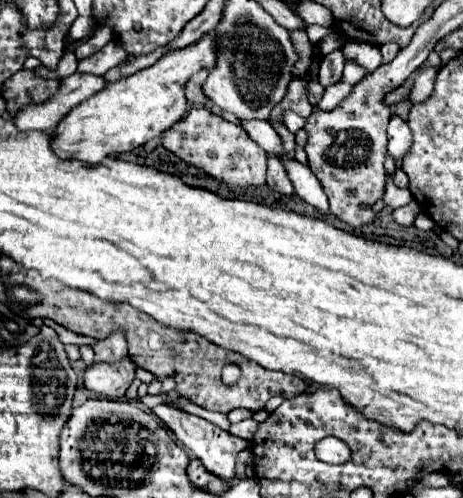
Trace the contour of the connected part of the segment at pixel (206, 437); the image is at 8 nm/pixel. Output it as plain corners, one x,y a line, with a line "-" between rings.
158,404
152,408
152,412
176,434
178,442
196,458
202,460
202,464
216,476
224,478
224,480
232,480
236,476
234,472
234,466
236,466
236,456
238,452
242,452
246,448
246,440
244,438
238,438
230,432
224,432
220,430
218,426
214,426
212,422
200,418
200,416
194,416
194,414
188,414
184,412
182,408
176,408
176,406
170,406
170,404

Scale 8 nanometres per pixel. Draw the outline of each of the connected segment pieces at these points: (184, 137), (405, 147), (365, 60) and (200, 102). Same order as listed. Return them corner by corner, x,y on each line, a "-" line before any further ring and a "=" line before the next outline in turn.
192,108
184,120
176,122
176,126
164,132
162,144
178,158
202,168
216,180
226,182
230,188
246,188
250,184
260,186
266,182
267,153
256,146
248,134
244,134
242,126
226,122
208,108
=
392,116
388,124
388,156
394,162
398,162
404,158
404,154
408,154
410,148
412,148
412,132
408,130
408,124
402,118
=
356,40
344,42
344,58
346,60
348,58
352,58
352,60
356,58
358,62
362,62
362,66
368,72
372,72
374,68
378,68
380,66
380,60
382,60
378,46
372,46
368,42
356,42
=
198,72
198,74
194,74
190,80
188,80
188,84
186,84
186,98
192,102
192,104
196,104
196,106
208,106
210,104
210,100
208,100
208,96
204,94
204,90
202,90
202,84
206,82
206,78
208,78
208,72

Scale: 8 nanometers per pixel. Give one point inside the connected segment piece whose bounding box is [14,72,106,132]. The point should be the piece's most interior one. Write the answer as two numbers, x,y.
79,87

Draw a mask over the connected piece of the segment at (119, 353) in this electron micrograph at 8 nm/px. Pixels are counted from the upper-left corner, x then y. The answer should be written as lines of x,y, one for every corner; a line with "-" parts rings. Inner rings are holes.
122,332
110,334
106,340
98,342
94,348
96,348
96,360
100,362
118,362
120,358
126,358
126,352
128,352
126,338

